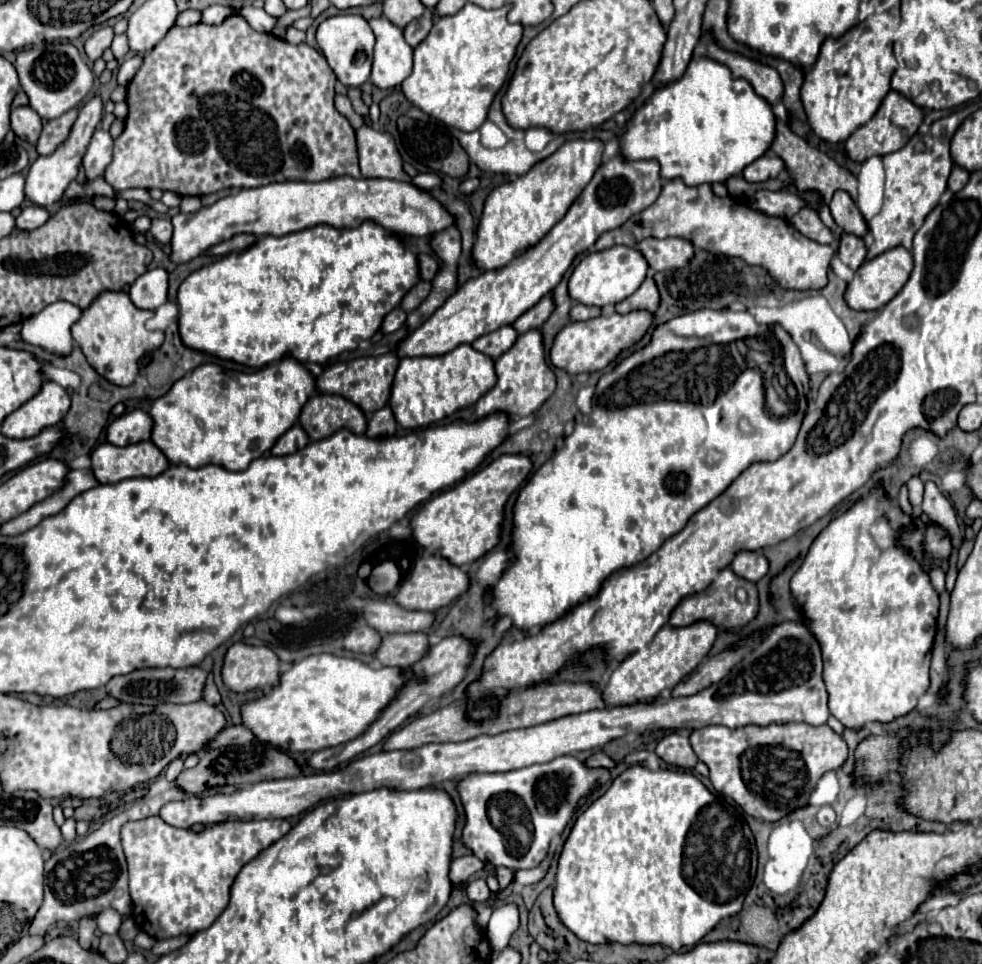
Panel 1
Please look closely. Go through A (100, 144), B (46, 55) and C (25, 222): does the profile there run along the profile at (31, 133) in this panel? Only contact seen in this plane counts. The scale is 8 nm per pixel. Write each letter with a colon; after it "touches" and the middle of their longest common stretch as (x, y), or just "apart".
A: apart
B: touches (36, 111)
C: apart

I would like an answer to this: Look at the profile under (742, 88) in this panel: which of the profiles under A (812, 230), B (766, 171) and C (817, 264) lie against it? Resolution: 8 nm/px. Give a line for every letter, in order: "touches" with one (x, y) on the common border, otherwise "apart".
A: apart
B: touches (754, 159)
C: touches (685, 183)

